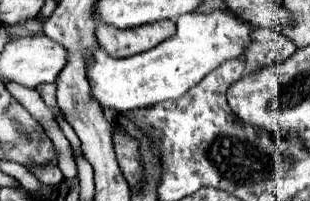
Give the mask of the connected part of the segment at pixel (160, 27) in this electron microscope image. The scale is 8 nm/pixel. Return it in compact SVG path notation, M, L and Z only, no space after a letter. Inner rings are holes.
M159 20L135 28L115 28L105 22L97 24L95 36L99 44L113 56L113 58L125 58L139 52L145 52L159 42L171 38L175 34L175 22L173 20Z

